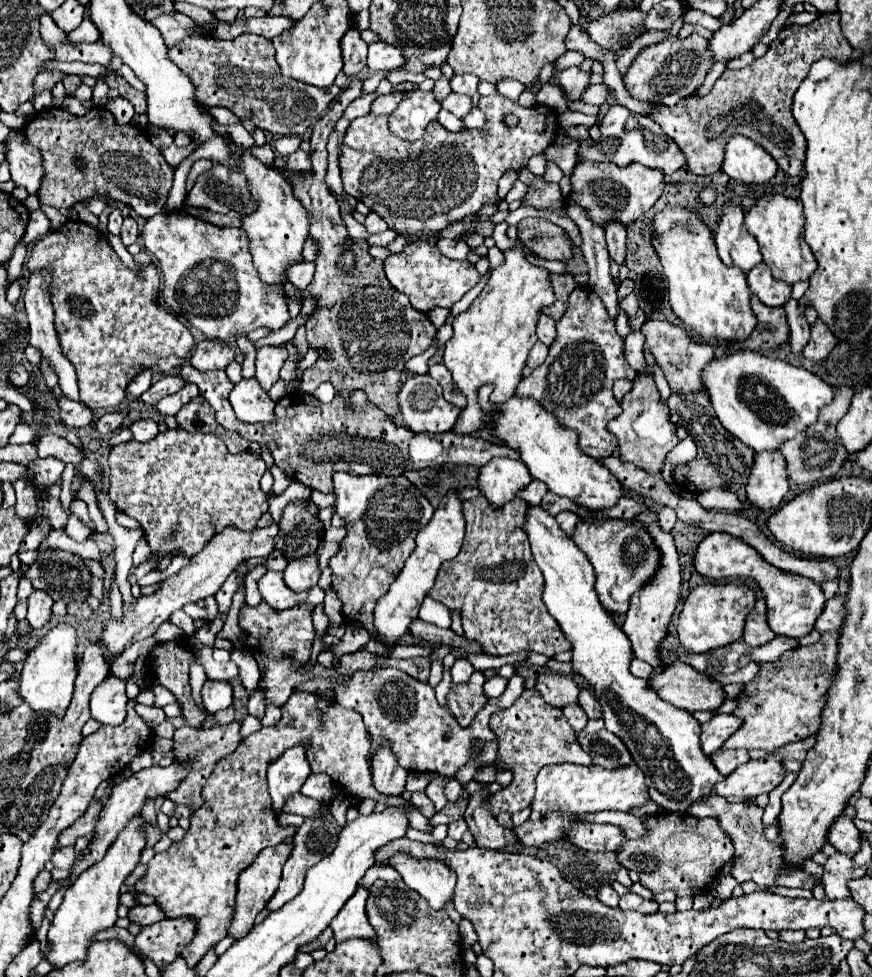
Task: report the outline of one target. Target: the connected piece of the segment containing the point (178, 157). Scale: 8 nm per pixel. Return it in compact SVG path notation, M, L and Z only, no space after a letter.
M190 142L187 148L177 148L175 144L171 144L171 146L167 146L167 148L161 148L161 154L165 156L165 160L171 168L177 168L183 158L187 158L187 156L193 153L195 146L196 144L194 142Z

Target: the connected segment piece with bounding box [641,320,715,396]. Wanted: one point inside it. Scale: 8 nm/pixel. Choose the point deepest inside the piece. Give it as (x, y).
(683, 358)

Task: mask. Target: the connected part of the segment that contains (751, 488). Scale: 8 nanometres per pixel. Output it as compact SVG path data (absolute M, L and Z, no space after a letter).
M781 452L755 454L755 464L747 482L747 500L759 510L777 510L789 492L785 458Z

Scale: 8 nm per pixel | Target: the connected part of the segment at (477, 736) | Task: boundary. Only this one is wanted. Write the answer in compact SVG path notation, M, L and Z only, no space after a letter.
M397 668L357 670L347 682L337 680L335 684L329 678L311 678L299 684L297 692L325 692L327 688L335 692L337 704L361 712L363 722L373 736L371 754L375 752L377 742L389 738L391 748L399 758L399 764L407 772L439 772L445 776L455 776L457 770L471 760L477 740L497 742L495 732L489 728L489 716L501 708L507 708L525 692L525 678L515 674L509 680L507 690L499 698L491 698L489 706L477 713L469 728L459 726L453 714L437 704L435 690L429 684L421 684L419 680L413 680L409 674Z

